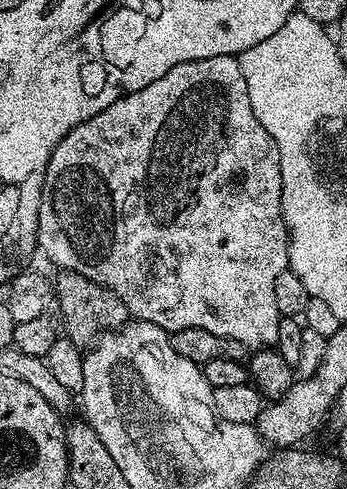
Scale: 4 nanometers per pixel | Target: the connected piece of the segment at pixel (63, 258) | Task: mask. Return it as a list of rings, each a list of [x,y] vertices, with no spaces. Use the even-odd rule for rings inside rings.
[[[233,54],[208,56],[204,60],[188,60],[184,64],[176,64],[176,68],[164,72],[164,76],[160,76],[160,80],[152,80],[152,84],[148,84],[148,88],[140,88],[136,92],[126,94],[120,100],[113,102],[108,108],[104,108],[104,112],[100,112],[96,116],[84,120],[76,128],[72,128],[72,132],[68,132],[56,144],[56,148],[48,160],[42,199],[40,200],[40,212],[38,213],[37,249],[41,253],[43,250],[58,265],[57,269],[59,271],[71,270],[80,276],[88,276],[88,280],[96,280],[96,284],[107,286],[113,294],[120,296],[120,300],[124,300],[124,304],[130,309],[131,315],[139,322],[151,322],[168,332],[195,326],[196,328],[204,328],[208,332],[216,332],[216,336],[228,336],[232,340],[240,340],[240,344],[244,344],[248,348],[273,347],[278,340],[278,323],[280,321],[280,315],[276,308],[276,276],[280,276],[280,272],[287,270],[290,264],[290,236],[286,232],[286,222],[282,219],[280,152],[276,148],[276,140],[272,140],[272,136],[268,136],[268,132],[260,124],[260,120],[256,120],[256,112],[252,112],[252,100],[248,100],[248,84],[244,84],[244,72],[240,68],[238,58]]]

